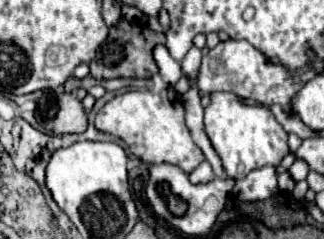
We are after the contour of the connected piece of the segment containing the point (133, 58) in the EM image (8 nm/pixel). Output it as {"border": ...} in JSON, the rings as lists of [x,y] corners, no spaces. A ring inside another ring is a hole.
{"border":[[[124,17],[118,21],[118,25],[110,27],[108,39],[98,49],[96,57],[90,61],[90,75],[98,81],[102,79],[114,79],[114,77],[140,77],[148,79],[158,73],[156,61],[152,57],[152,47],[158,43],[164,43],[164,33],[154,33],[148,29],[146,23],[128,23]]]}

